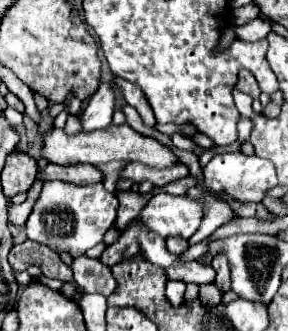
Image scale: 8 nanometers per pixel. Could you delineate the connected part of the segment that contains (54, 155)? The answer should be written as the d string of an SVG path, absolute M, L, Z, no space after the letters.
M120 124L120 126L108 126L104 130L96 130L96 132L78 132L78 134L64 134L60 128L54 128L52 134L44 140L44 154L50 162L60 164L60 166L76 166L76 164L106 164L106 162L116 162L116 160L124 160L124 162L142 162L146 166L152 168L168 168L174 166L178 160L178 156L174 154L174 148L168 144L158 142L156 138L150 136L142 136L138 132L134 132L128 124Z

